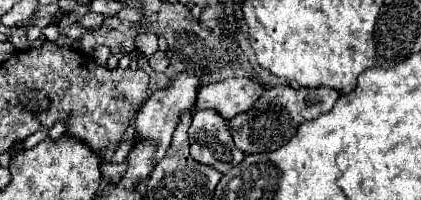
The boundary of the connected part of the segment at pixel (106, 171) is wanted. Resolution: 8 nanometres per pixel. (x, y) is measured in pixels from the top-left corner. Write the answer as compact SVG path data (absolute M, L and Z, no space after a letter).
M108 162L108 164L102 164L102 174L104 174L106 178L110 178L112 184L116 184L118 178L120 178L120 172L126 172L126 168L128 168L126 162L122 162L122 164Z

